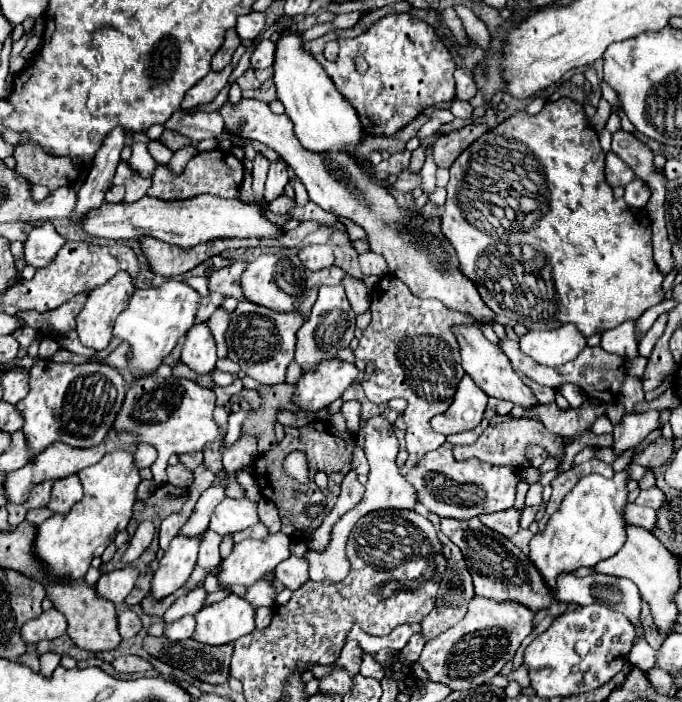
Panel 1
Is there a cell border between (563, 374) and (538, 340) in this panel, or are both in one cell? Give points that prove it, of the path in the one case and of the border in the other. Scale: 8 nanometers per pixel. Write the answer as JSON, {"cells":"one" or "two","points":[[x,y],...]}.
{"cells":"two","points":[[518,341],[520,351],[534,359],[536,363],[550,367],[557,367],[564,365],[564,363],[572,362],[587,346]]}

